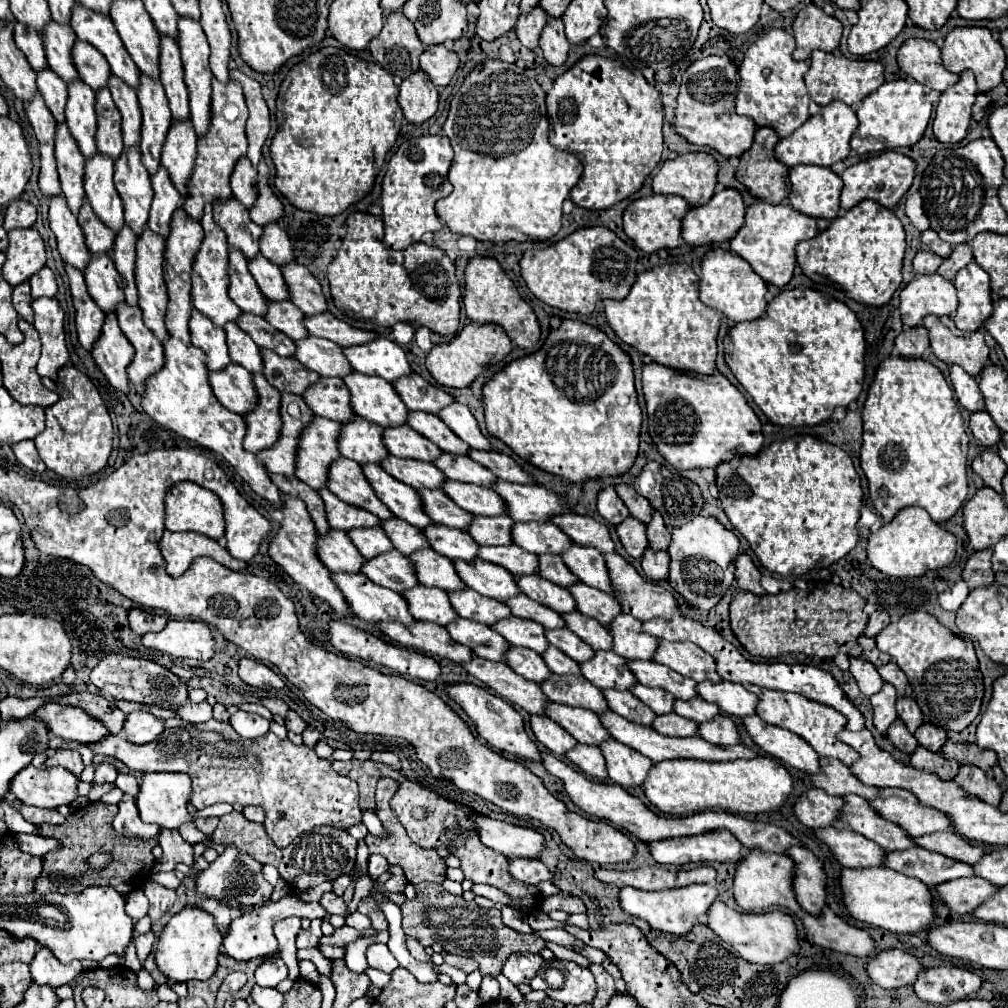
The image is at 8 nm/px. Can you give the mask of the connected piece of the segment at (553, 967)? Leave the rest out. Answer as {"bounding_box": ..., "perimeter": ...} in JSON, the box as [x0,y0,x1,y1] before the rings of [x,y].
{"bounding_box":[530,959,596,1005],"perimeter":[[[552,959],[544,963],[538,975],[530,981],[530,987],[544,991],[552,999],[572,1005],[592,1003],[596,993],[594,975],[590,969],[564,959]]]}

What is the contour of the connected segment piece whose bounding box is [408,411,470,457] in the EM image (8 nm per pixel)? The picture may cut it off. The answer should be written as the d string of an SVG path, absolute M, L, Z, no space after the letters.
M410 411L408 425L412 429L416 429L420 435L428 437L432 443L436 443L446 453L464 455L464 457L470 453L470 447L464 441L460 441L460 437L454 435L452 429L448 429L446 423L440 421L438 415L430 415L430 413L422 413L422 411Z

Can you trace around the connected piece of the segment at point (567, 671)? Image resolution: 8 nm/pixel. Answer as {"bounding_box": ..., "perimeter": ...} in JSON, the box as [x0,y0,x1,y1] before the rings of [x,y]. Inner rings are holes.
{"bounding_box":[542,645,582,677],"perimeter":[[[552,645],[546,649],[542,659],[550,667],[550,671],[556,673],[556,675],[578,675],[578,677],[582,677],[580,665],[574,659],[570,659],[568,655],[564,655],[560,649],[552,647]]]}

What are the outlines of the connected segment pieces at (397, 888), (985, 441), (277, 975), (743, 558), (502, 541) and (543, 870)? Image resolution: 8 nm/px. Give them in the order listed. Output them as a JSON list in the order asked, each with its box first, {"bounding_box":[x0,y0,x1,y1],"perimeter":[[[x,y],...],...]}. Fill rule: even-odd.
[{"bounding_box":[383,865,408,893],"perimeter":[[[391,865],[389,871],[391,877],[383,884],[383,892],[403,893],[408,881],[402,868],[397,865]]]},{"bounding_box":[970,411,1000,447],"perimeter":[[[978,411],[970,415],[970,431],[986,447],[996,445],[1000,441],[998,427],[994,425],[994,421],[990,421],[990,413],[986,411]]]},{"bounding_box":[256,957,288,987],"perimeter":[[[266,957],[256,969],[256,985],[260,987],[276,987],[280,981],[284,981],[288,975],[288,969],[280,957]]]},{"bounding_box":[734,553,764,595],"perimeter":[[[740,553],[736,559],[736,571],[734,571],[736,583],[740,589],[750,591],[754,595],[764,595],[764,589],[760,587],[760,571],[752,563],[752,559],[746,553]]]},{"bounding_box":[468,517,514,545],"perimeter":[[[474,517],[472,525],[468,527],[468,533],[478,541],[478,545],[512,545],[510,533],[512,533],[514,521],[510,517]]]},{"bounding_box":[510,859,552,885],"perimeter":[[[512,859],[510,861],[510,875],[518,881],[538,885],[540,881],[552,881],[552,873],[548,867],[538,859]]]}]

